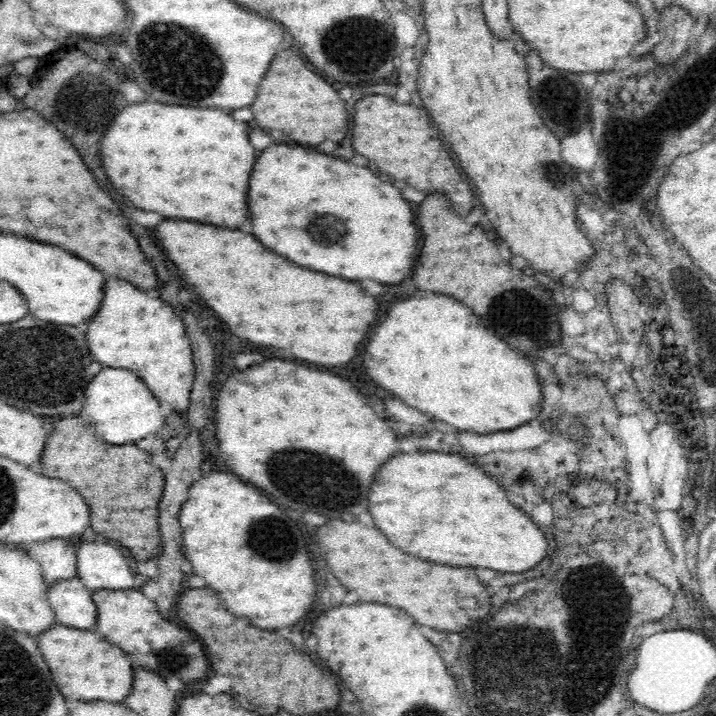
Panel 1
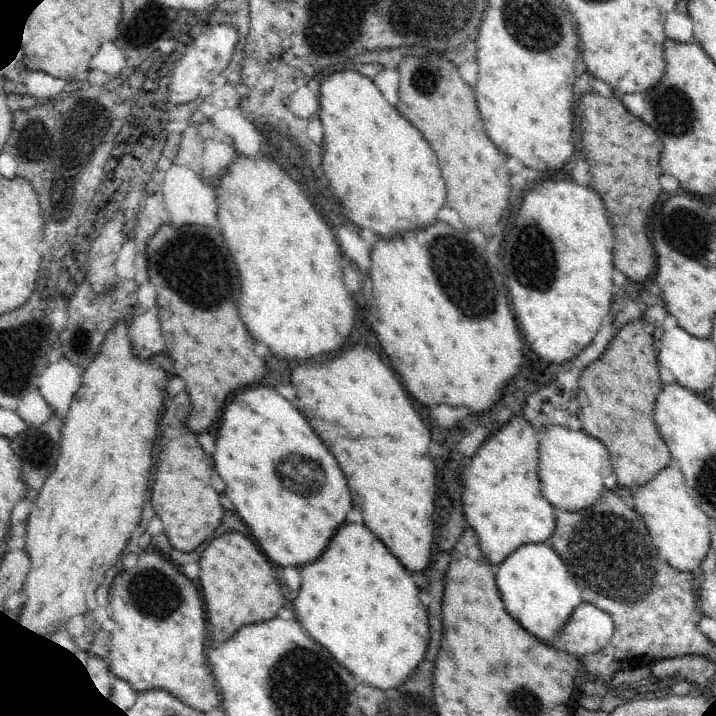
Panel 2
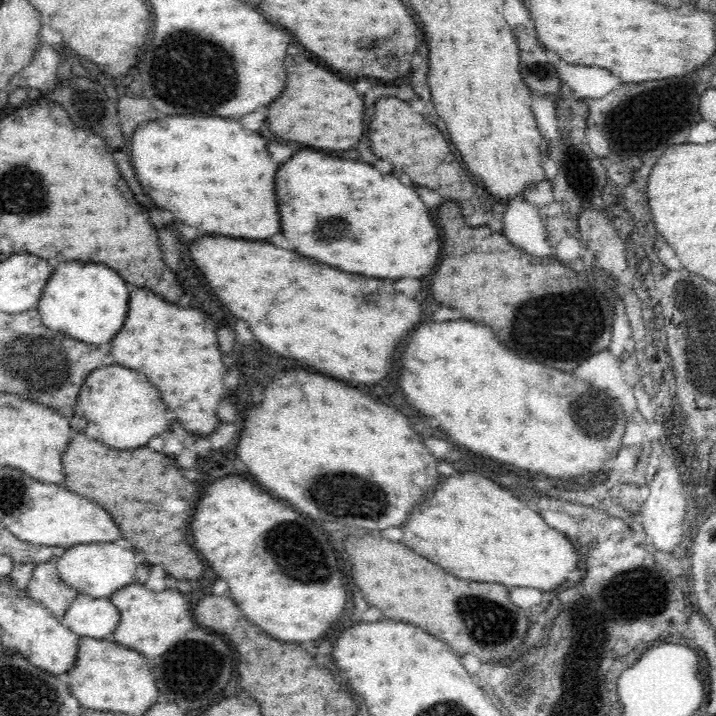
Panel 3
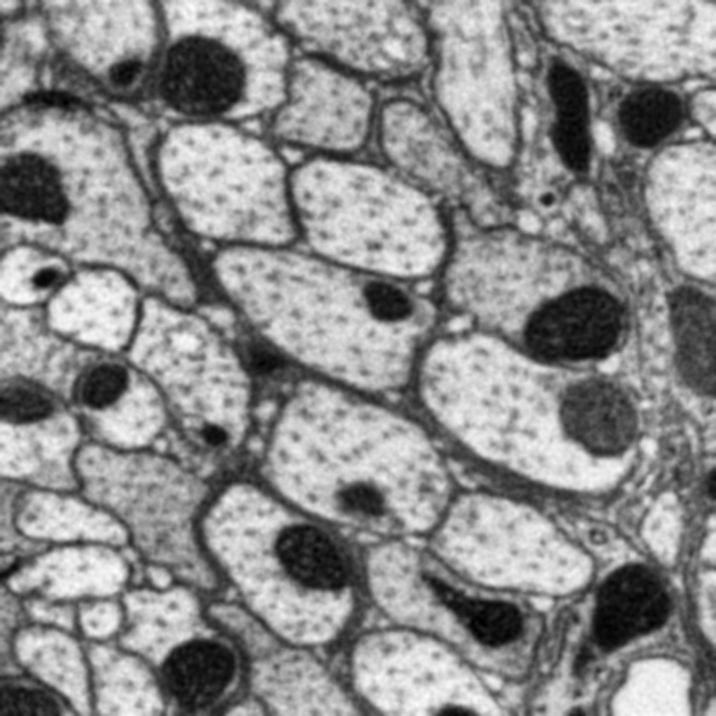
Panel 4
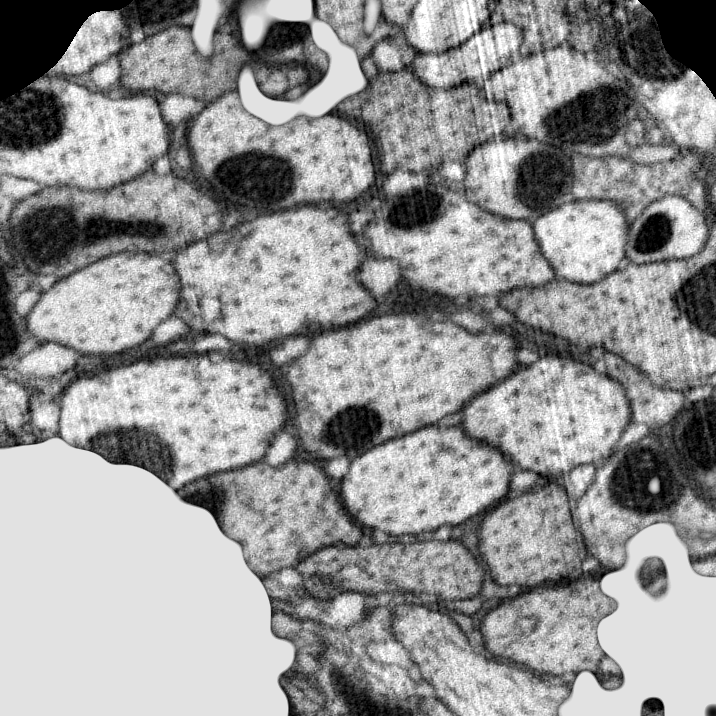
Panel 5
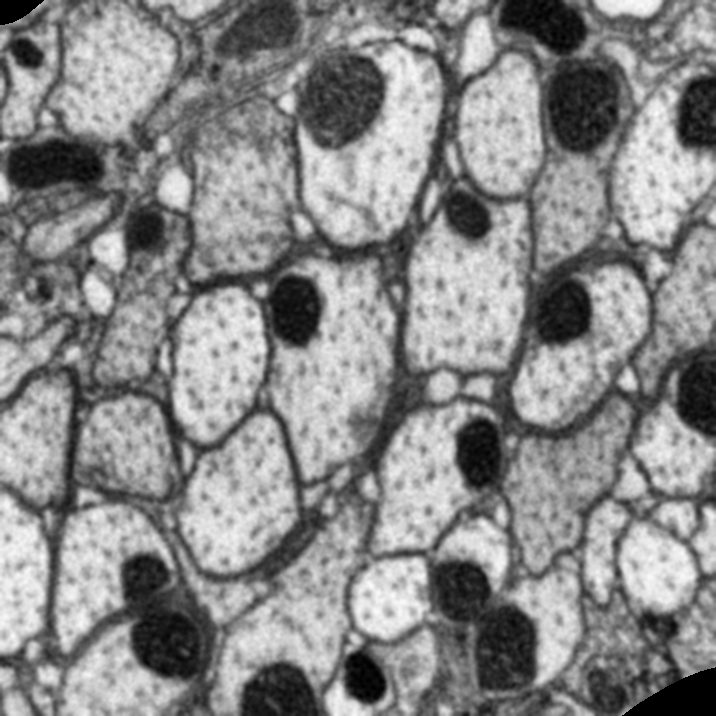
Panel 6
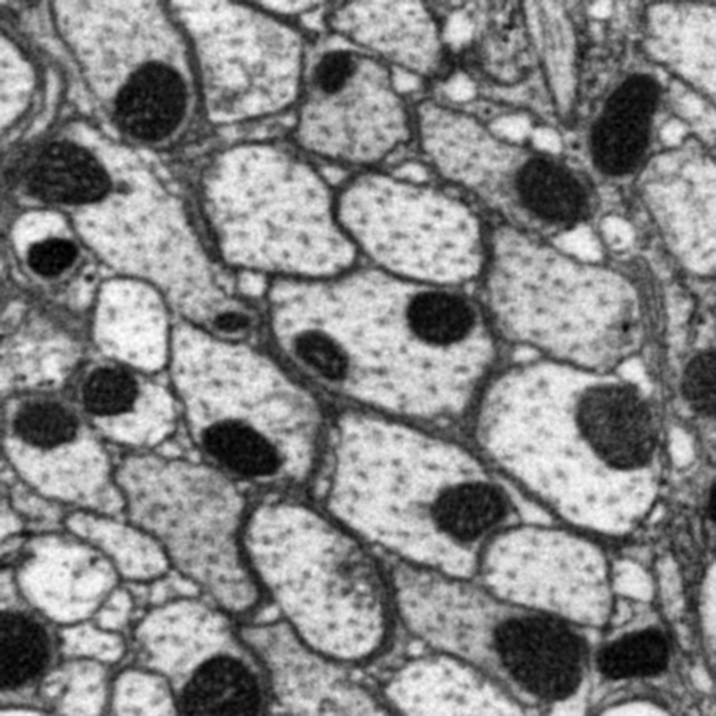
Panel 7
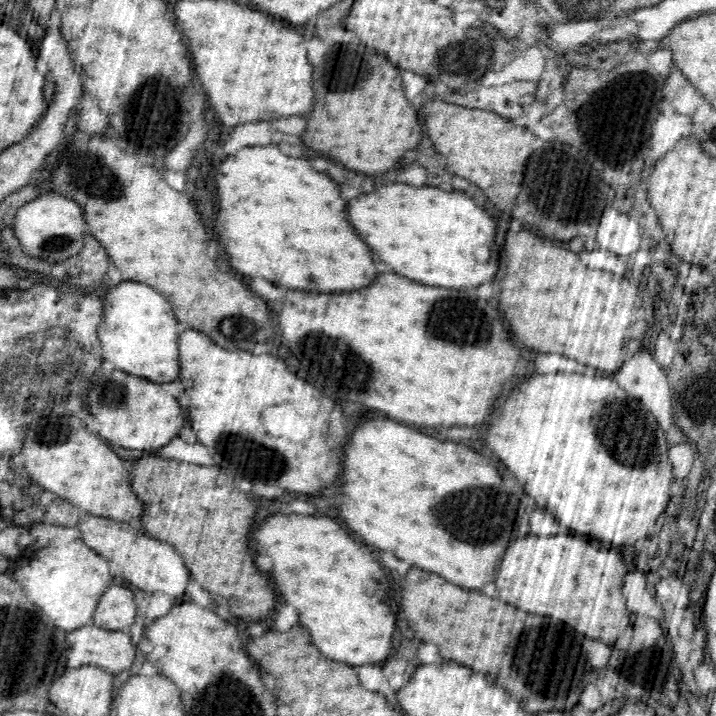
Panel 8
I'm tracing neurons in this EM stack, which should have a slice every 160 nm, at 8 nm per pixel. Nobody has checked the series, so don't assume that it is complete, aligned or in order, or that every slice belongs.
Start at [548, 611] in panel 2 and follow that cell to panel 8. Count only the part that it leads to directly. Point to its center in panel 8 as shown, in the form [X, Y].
[138, 331]

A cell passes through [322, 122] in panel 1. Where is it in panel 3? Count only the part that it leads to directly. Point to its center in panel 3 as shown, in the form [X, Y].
[318, 111]

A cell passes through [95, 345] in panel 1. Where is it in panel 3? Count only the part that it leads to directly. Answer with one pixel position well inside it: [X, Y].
[176, 346]

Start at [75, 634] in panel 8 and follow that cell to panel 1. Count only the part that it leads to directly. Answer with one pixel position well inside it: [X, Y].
[58, 557]

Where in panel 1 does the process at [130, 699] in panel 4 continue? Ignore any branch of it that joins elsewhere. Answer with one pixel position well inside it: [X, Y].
[84, 669]

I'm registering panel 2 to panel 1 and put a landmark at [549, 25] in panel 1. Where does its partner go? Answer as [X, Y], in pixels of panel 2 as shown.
[0, 495]

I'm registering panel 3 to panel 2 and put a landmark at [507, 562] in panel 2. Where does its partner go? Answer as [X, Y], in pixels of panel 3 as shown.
[114, 294]

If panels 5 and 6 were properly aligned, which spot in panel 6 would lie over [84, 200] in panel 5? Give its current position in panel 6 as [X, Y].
[602, 157]

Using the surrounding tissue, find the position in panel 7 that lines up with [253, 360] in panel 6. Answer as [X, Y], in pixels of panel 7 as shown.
[388, 257]

